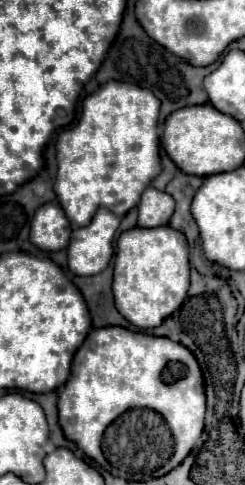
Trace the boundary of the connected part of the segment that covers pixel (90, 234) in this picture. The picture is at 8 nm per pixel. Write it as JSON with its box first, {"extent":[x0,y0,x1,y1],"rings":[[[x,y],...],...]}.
{"extent":[68,208,120,276],"rings":[[[100,208],[86,228],[72,232],[68,246],[68,266],[74,274],[92,276],[102,272],[114,254],[114,234],[120,218],[110,210]]]}

